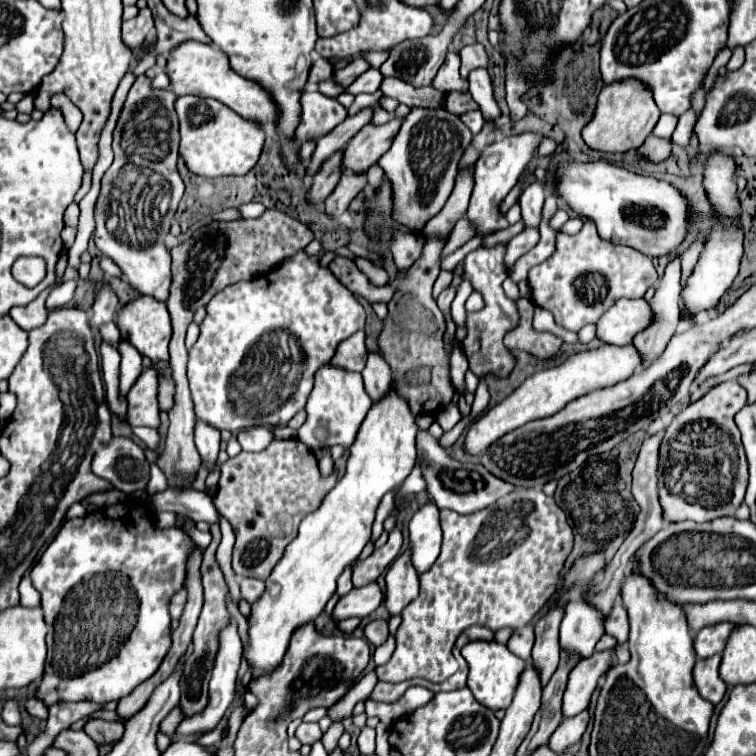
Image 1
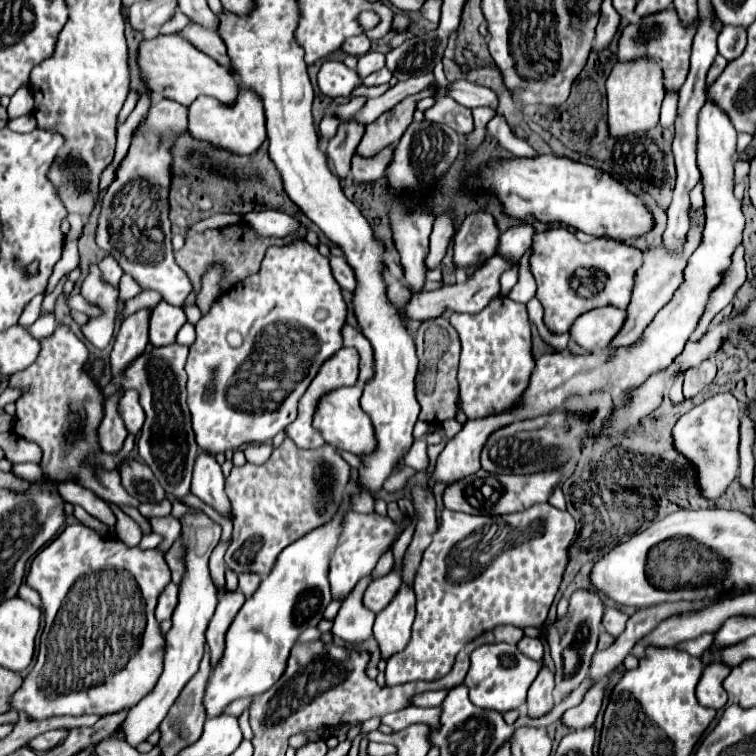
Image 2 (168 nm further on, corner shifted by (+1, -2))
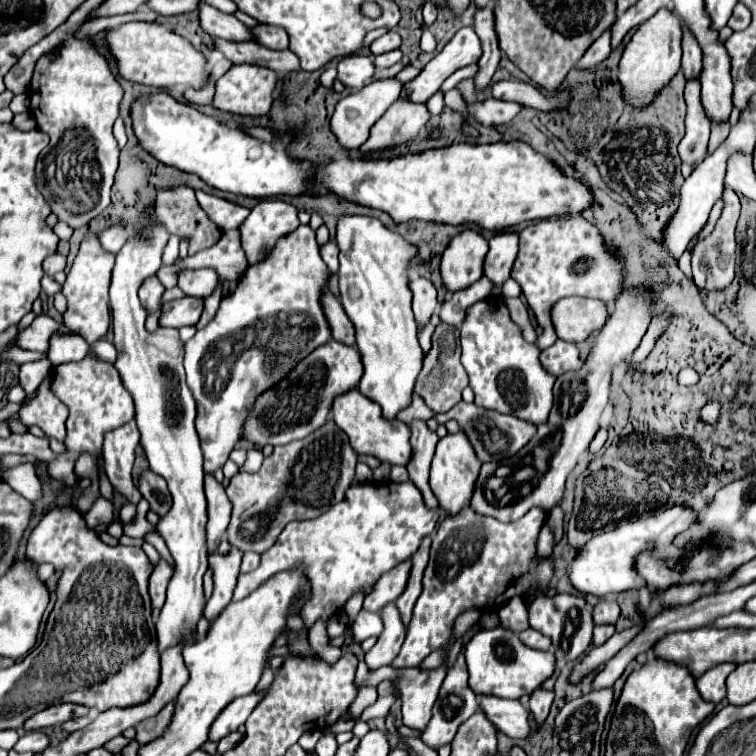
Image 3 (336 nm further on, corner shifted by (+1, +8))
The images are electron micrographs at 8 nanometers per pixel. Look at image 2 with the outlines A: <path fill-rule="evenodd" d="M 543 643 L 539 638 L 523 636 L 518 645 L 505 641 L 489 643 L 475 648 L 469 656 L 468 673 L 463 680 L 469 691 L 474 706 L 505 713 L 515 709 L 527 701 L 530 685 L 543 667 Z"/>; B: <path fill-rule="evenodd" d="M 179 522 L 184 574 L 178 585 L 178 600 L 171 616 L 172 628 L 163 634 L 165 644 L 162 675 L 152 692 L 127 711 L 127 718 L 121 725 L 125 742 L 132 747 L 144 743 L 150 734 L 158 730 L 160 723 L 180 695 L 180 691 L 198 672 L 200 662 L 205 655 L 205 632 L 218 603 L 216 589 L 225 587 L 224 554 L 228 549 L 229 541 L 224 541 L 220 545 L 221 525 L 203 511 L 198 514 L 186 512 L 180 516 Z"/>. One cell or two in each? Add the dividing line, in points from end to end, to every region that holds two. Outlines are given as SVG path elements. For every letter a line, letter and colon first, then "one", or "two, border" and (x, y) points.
A: two, border (517, 645), (516, 647), (527, 657), (541, 661)
B: two, border (220, 545), (211, 552), (207, 563), (210, 579), (216, 588)

